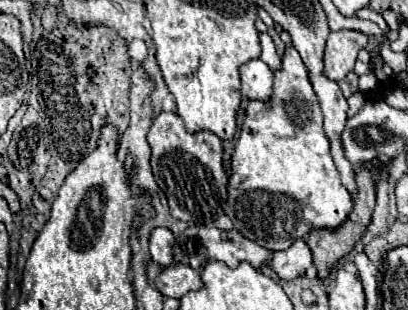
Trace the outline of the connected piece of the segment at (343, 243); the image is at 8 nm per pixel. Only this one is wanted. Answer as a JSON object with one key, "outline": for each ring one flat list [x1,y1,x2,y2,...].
{"outline":[[361,167,361,169,357,171,357,175,355,175,355,181,357,181,359,193,357,193,355,199,353,199,355,205,353,205,353,211,351,211,349,219,347,219,339,229,333,229,333,231,329,231,329,229,315,229,315,231,311,231,311,233,307,235,307,239,305,239,305,243,309,245,309,249,311,249,311,253,313,253,313,263,315,263,315,267,317,267,317,277,319,277,319,279,327,279,329,273,331,273,331,269,333,269,347,253,351,253,351,249,353,249,355,243,363,237,363,233,365,233,365,229,367,229,369,221,371,221,371,213,373,213,373,209,375,209,375,181,373,181,373,177,371,177,371,171,365,169,365,167]]}

